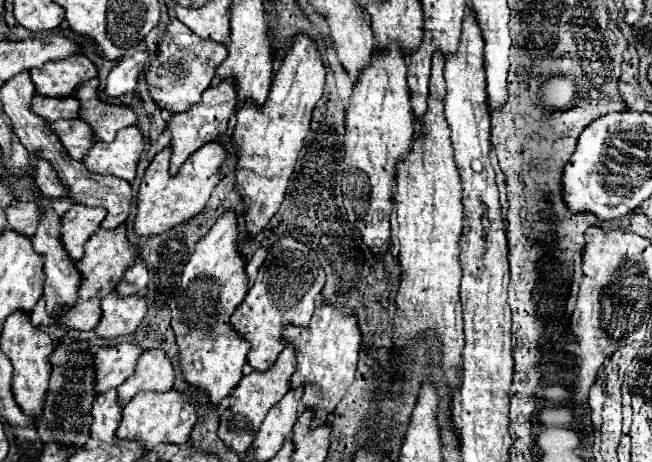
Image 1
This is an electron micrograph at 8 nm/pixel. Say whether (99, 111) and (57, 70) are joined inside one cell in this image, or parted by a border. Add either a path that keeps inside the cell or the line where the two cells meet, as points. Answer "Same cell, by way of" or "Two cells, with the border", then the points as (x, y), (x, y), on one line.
Two cells, with the border (72, 95), (72, 93), (75, 93), (75, 90), (77, 90), (77, 88), (79, 88), (81, 84), (87, 83), (87, 80), (98, 78)

